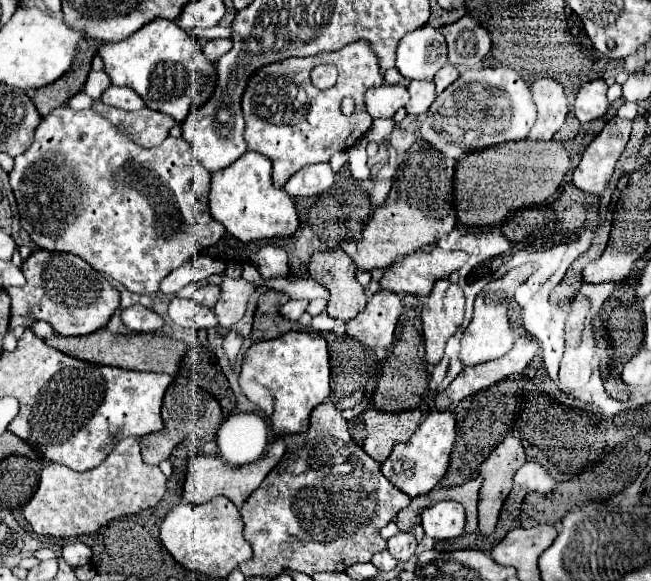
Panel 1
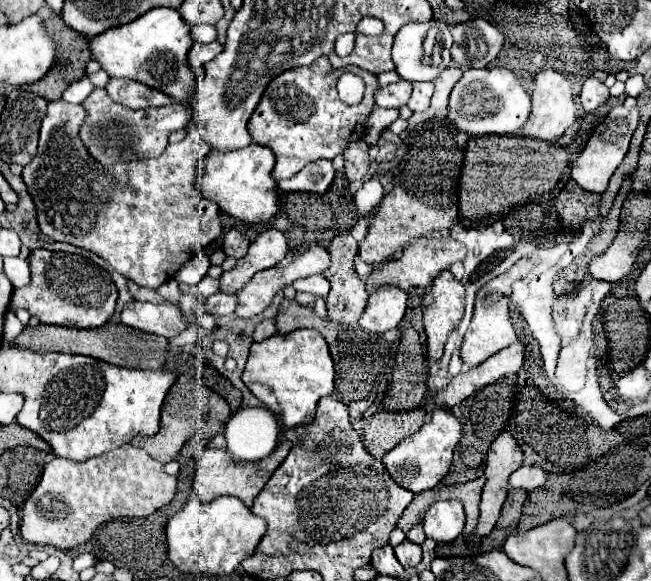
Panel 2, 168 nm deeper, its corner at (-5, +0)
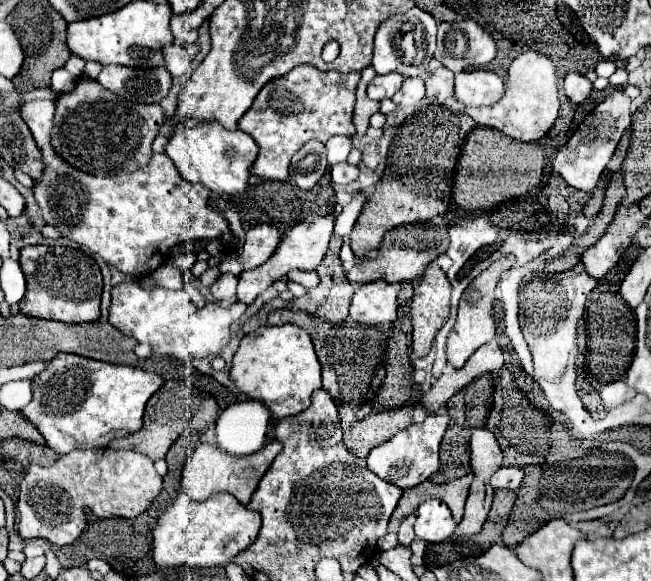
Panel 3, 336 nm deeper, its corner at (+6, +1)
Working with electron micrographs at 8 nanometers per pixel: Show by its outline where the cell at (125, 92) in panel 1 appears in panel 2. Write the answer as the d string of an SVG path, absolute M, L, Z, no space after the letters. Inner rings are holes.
M110 79L110 83L106 85L106 91L112 101L130 109L148 109L148 107L162 107L172 103L168 95L128 79Z

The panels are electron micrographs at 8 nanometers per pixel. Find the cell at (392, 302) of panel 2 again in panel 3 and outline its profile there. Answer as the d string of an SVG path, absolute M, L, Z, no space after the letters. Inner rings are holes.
M385 280L363 284L351 300L351 318L363 324L383 324L397 318L397 290Z

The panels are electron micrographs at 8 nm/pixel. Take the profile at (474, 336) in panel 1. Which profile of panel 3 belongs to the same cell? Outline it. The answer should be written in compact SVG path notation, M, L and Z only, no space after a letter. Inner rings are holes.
M497 264L489 266L485 272L481 272L467 288L465 294L459 300L459 314L457 314L457 322L447 338L447 362L455 368L461 368L467 360L469 354L473 354L479 346L483 346L483 342L489 342L491 338L497 336L495 332L495 322L491 316L491 306L493 306L493 294L495 294L495 286L499 282L501 270ZM493 268L493 270L489 270Z

